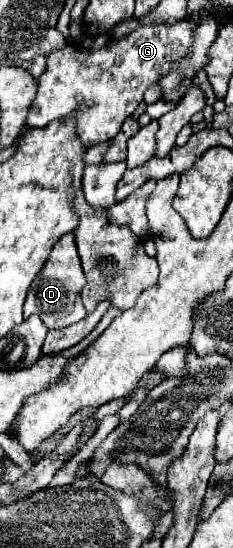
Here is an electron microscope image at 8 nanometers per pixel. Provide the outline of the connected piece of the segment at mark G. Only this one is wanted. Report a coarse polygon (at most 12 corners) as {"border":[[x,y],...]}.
{"border":[[195,17],[47,55],[29,127],[79,111],[85,147],[189,53]]}

